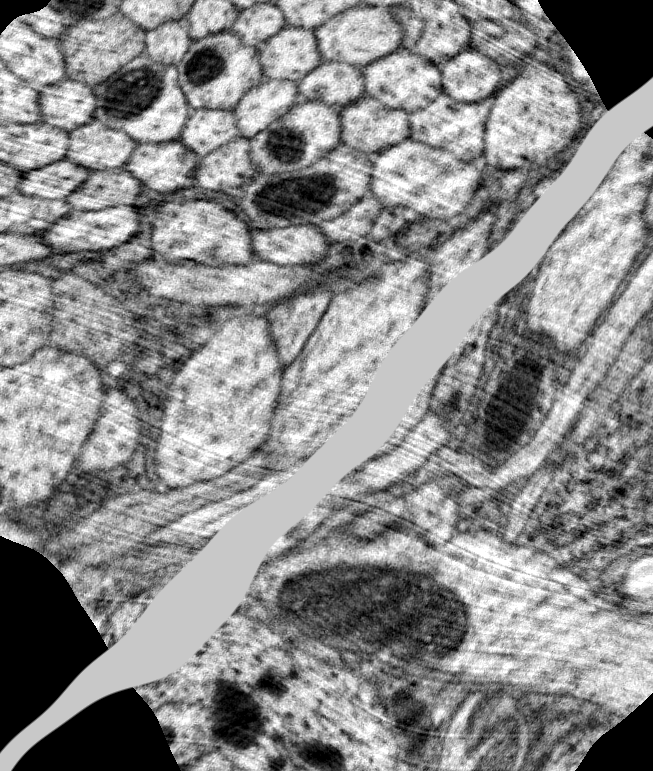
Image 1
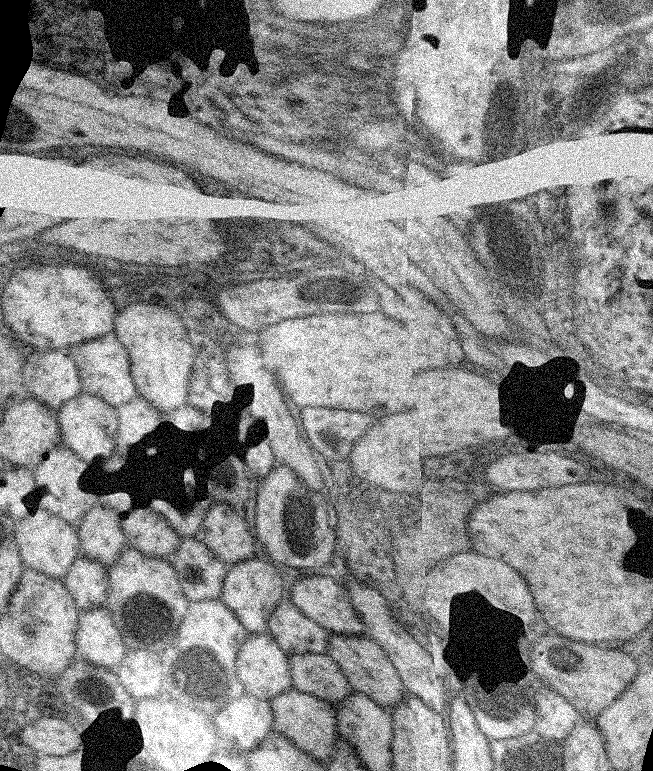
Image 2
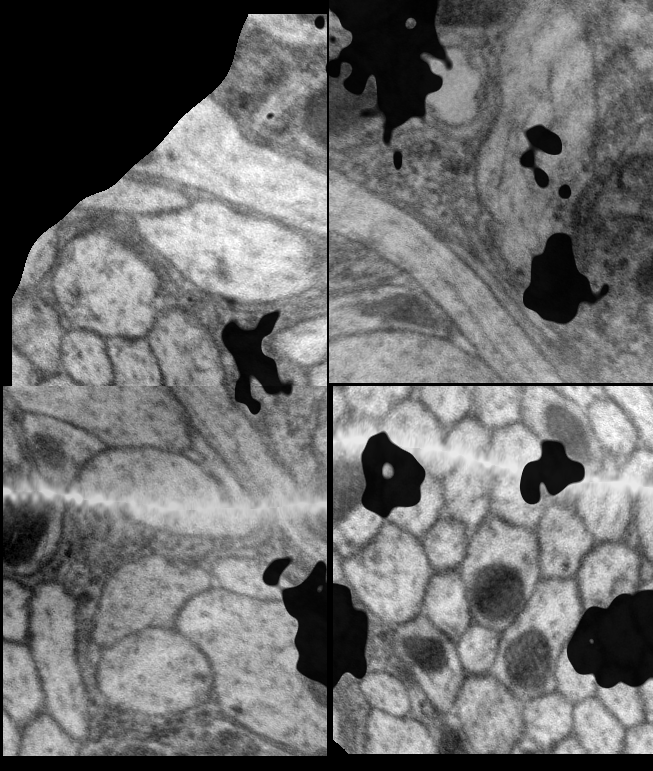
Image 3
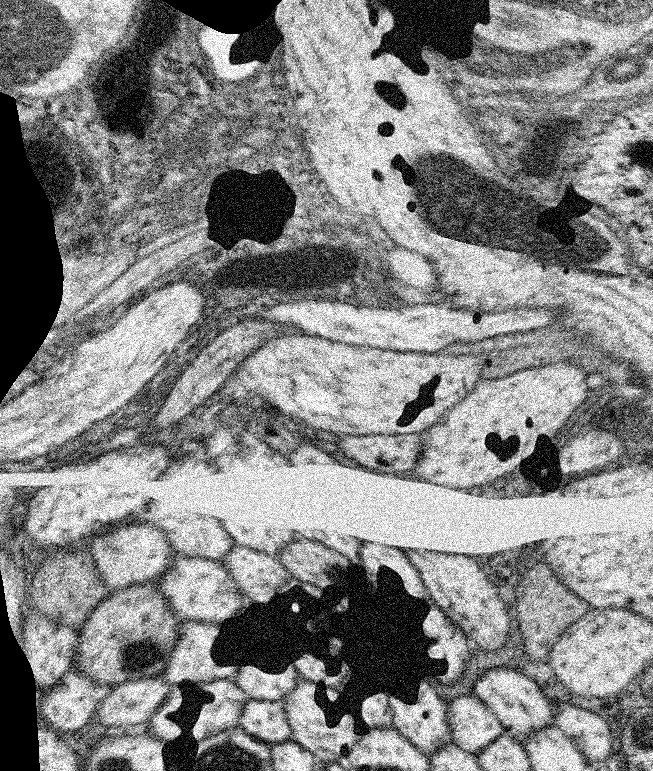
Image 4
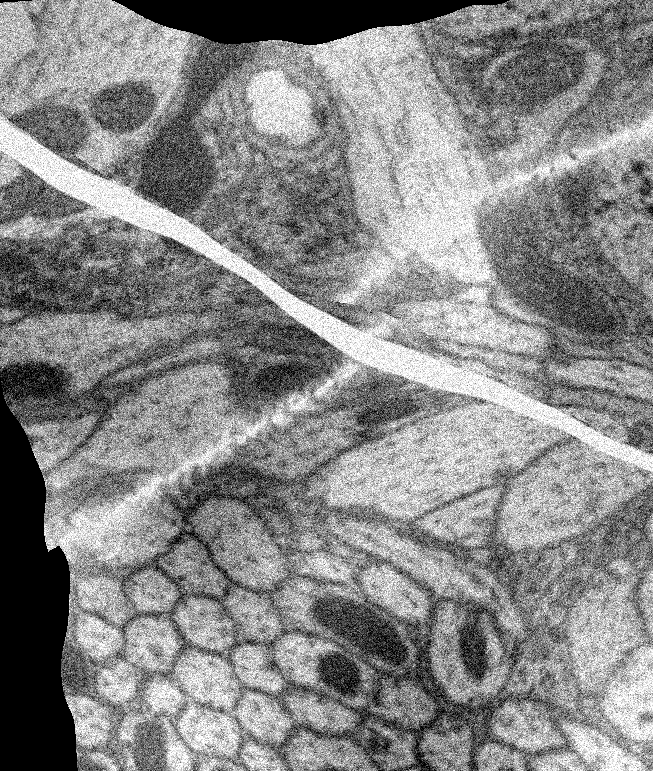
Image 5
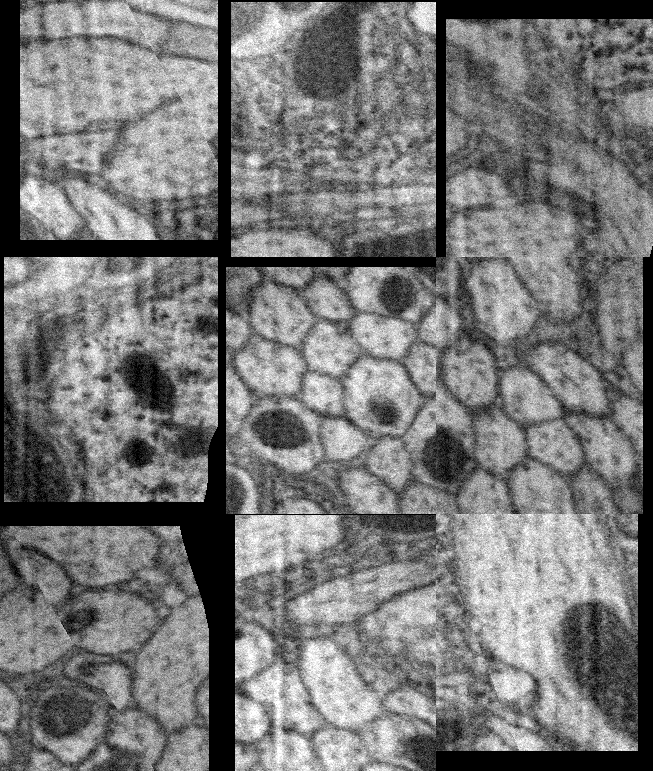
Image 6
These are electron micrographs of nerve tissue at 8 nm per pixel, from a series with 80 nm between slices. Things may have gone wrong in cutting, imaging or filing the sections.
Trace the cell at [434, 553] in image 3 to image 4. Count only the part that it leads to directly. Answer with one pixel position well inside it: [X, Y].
[268, 722]

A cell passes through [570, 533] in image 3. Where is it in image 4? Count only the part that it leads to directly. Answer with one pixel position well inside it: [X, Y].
[368, 706]

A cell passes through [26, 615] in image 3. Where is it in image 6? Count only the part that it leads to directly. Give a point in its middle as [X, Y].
[583, 390]

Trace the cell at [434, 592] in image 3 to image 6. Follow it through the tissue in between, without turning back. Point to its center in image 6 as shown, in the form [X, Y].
[343, 442]

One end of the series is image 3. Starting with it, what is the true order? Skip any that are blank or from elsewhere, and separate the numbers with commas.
3, 2, 5, 1, 6, 4

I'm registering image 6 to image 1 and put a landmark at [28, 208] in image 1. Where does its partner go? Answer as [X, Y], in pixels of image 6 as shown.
[585, 433]

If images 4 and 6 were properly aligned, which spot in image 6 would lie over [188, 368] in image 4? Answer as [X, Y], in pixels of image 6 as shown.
[303, 589]

